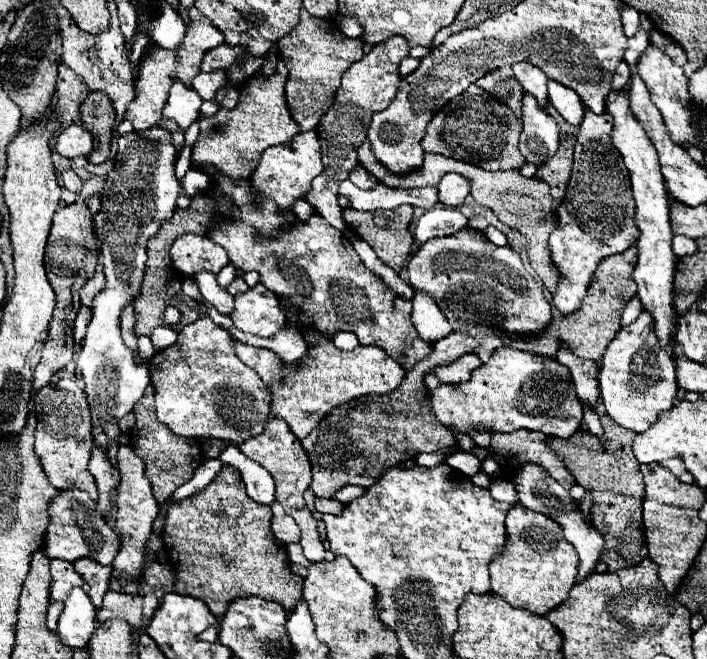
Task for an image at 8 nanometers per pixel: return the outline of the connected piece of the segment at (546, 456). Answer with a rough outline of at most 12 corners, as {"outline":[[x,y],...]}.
{"outline":[[490,433],[470,453],[500,465],[510,479],[522,465],[542,465],[564,489],[576,483],[544,433]]}

